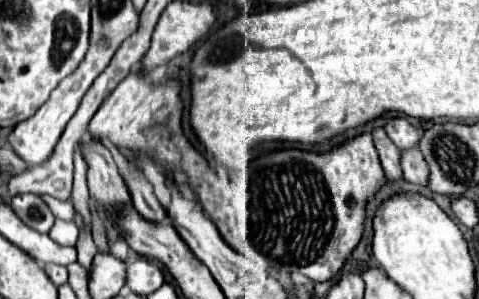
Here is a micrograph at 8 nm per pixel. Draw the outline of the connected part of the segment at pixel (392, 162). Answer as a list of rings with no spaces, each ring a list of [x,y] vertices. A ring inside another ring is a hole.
[[[373,128],[373,144],[377,148],[381,166],[385,170],[387,178],[401,178],[401,166],[399,166],[399,148],[389,140],[389,136],[385,134],[383,128]]]

